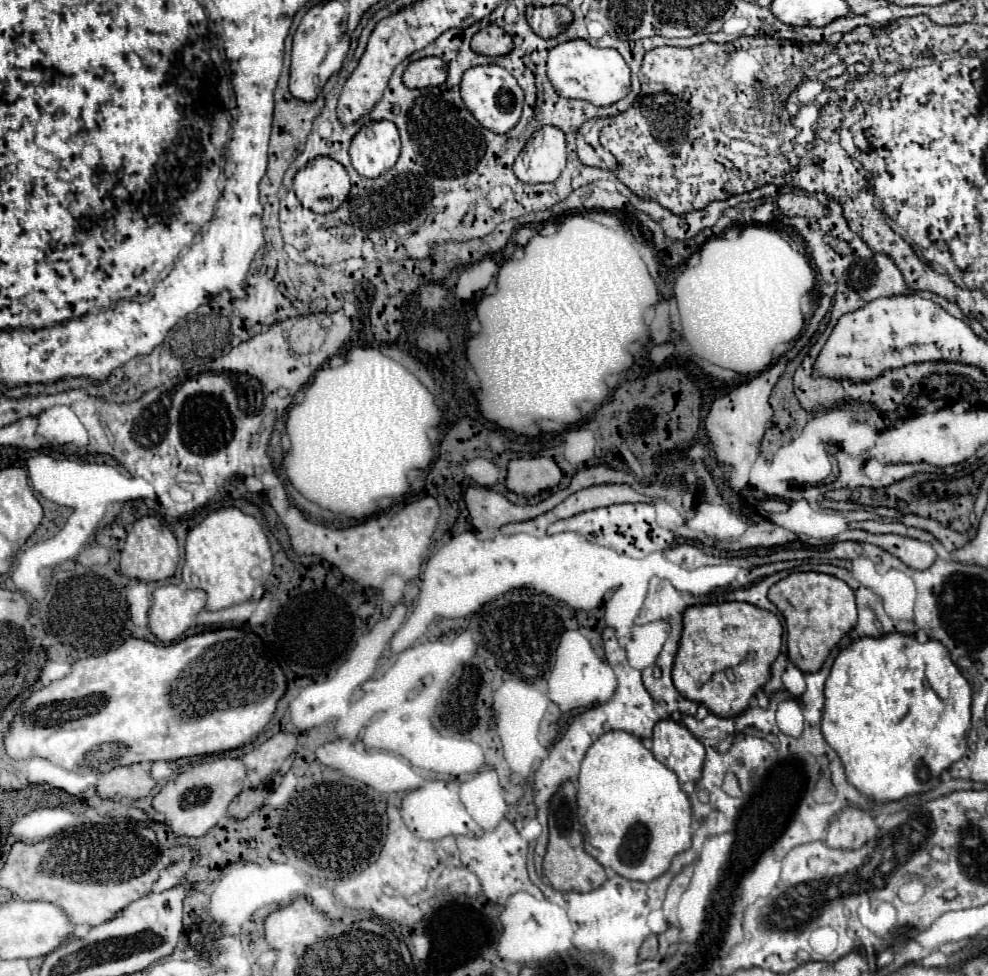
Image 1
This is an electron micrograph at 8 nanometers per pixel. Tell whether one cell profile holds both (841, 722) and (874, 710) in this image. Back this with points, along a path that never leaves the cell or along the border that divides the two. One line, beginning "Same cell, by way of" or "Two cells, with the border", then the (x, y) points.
Same cell, by way of (846, 723)

